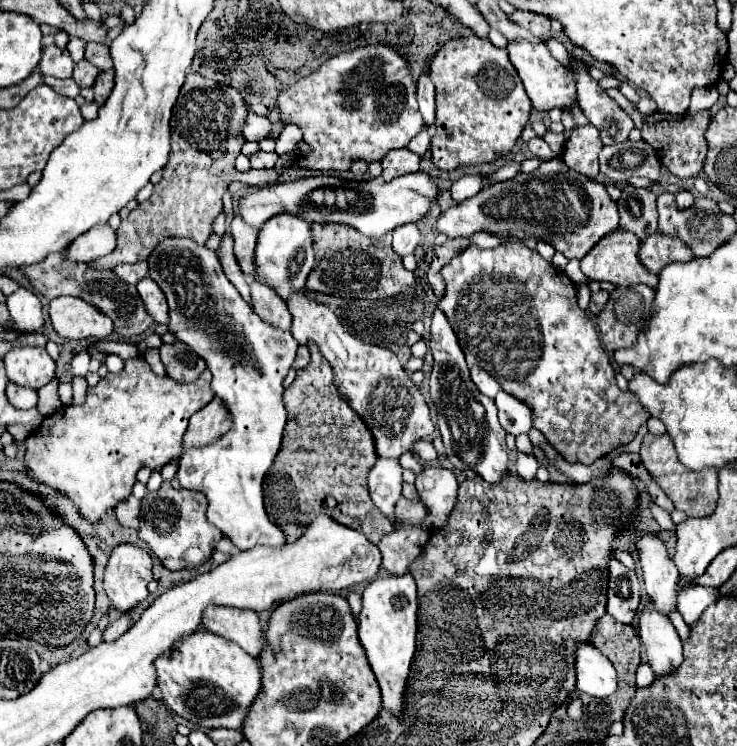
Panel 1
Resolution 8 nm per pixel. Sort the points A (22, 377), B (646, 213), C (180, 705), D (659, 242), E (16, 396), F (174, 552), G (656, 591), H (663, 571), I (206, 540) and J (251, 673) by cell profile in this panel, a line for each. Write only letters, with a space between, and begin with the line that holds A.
A
B
C J
D
E
F I
G H

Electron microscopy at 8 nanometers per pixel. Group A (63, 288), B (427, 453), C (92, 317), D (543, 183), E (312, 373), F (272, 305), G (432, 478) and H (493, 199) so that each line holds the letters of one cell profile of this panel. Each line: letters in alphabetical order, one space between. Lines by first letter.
A
B
C
D H
E
F
G

